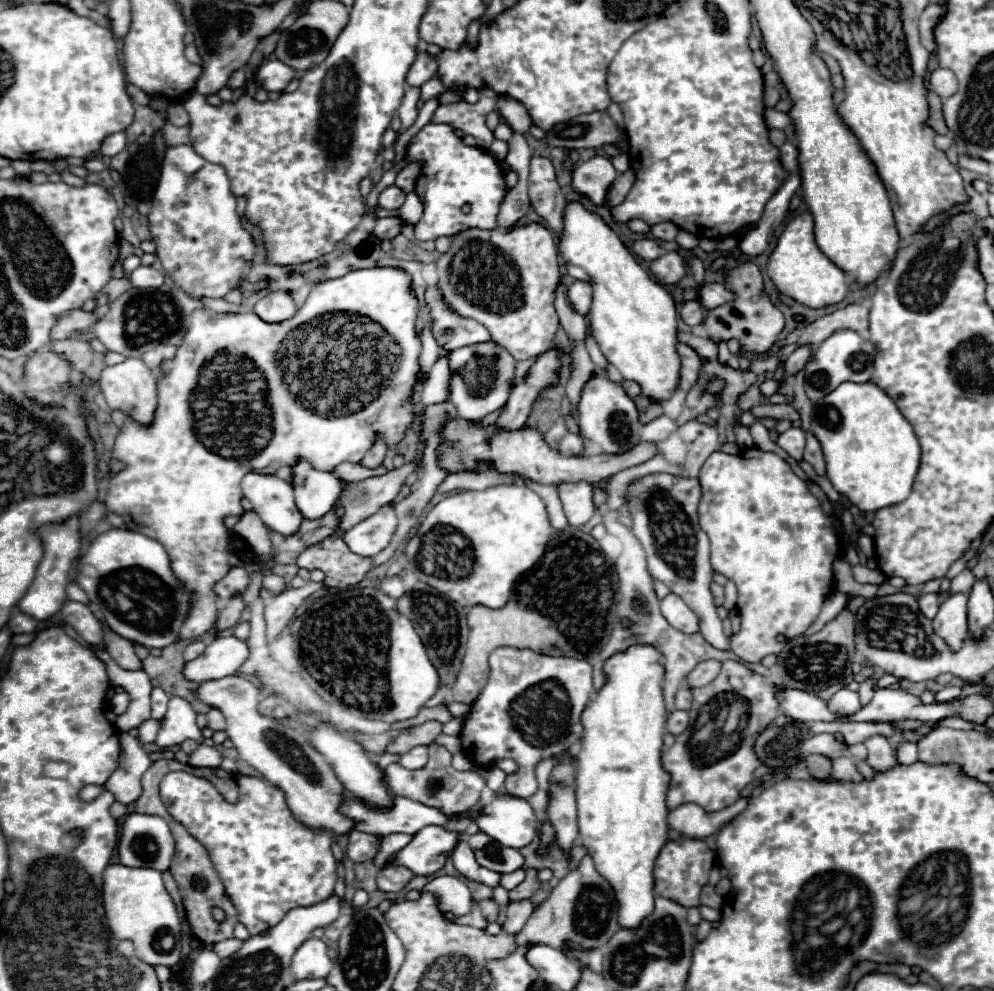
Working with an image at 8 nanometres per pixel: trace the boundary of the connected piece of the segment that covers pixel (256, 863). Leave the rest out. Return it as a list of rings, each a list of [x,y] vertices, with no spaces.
[[[169,772],[161,780],[159,790],[169,814],[207,848],[217,874],[225,884],[225,890],[233,900],[233,906],[237,908],[239,922],[245,924],[251,936],[257,936],[269,930],[271,926],[279,924],[289,910],[297,906],[317,904],[333,894],[337,868],[337,862],[331,854],[333,836],[327,830],[313,830],[301,824],[293,816],[293,812],[289,812],[289,806],[285,804],[285,794],[279,788],[265,784],[265,780],[261,778],[241,776],[239,800],[235,804],[229,804],[209,780],[193,776],[189,772]]]

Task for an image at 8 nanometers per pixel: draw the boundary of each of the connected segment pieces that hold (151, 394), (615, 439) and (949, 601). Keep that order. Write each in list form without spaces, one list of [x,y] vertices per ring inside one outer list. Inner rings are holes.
[[[129,358],[123,364],[107,366],[101,372],[99,388],[111,410],[119,410],[125,416],[133,416],[137,424],[153,424],[153,412],[157,412],[157,372],[149,370],[143,360]]]
[[[605,376],[591,378],[587,382],[587,386],[583,388],[577,424],[579,424],[581,436],[585,436],[593,444],[599,444],[605,454],[627,452],[629,448],[633,448],[641,442],[641,436],[639,436],[641,422],[639,422],[637,408],[633,404],[633,400],[623,392],[623,388],[619,388]]]
[[[949,594],[939,606],[937,616],[933,618],[933,630],[941,636],[953,652],[961,648],[967,638],[967,596]]]

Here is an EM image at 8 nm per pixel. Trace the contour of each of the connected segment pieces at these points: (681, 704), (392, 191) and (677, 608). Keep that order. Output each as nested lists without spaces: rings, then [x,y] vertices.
[[[683,686],[683,688],[677,692],[677,696],[675,696],[675,706],[677,706],[679,710],[689,710],[689,708],[691,708],[691,702],[693,702],[693,694],[691,694],[689,688]]]
[[[389,186],[379,194],[379,206],[387,208],[387,210],[395,210],[403,204],[405,200],[405,192],[401,192],[397,186]]]
[[[673,592],[661,600],[661,614],[673,628],[685,634],[695,634],[699,630],[699,618],[695,612],[685,604],[685,600],[681,600],[681,596]]]

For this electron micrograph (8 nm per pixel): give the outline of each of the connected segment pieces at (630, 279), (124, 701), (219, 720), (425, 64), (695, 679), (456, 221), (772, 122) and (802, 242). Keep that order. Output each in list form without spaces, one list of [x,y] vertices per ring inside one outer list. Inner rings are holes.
[[[579,202],[565,208],[565,236],[559,242],[561,258],[567,266],[567,274],[575,280],[587,280],[593,286],[593,304],[589,310],[591,334],[601,352],[613,364],[625,380],[633,380],[641,386],[641,394],[649,400],[663,404],[673,398],[681,378],[681,358],[677,354],[677,310],[669,292],[637,264],[619,236],[593,212],[587,212]]]
[[[119,692],[119,694],[115,694],[113,698],[111,698],[111,710],[119,716],[119,714],[123,714],[125,710],[127,710],[127,706],[129,706],[129,696],[125,694],[125,692]]]
[[[211,708],[207,712],[207,726],[215,732],[215,730],[225,730],[225,716],[221,716],[221,712],[217,712],[217,708]]]
[[[419,52],[417,60],[413,62],[413,66],[407,72],[407,84],[421,86],[429,78],[433,78],[435,72],[437,72],[437,60],[433,56],[429,56],[427,52]]]
[[[715,660],[699,662],[699,664],[691,670],[691,674],[687,676],[687,686],[689,686],[689,688],[701,688],[701,686],[713,682],[715,676],[719,674],[719,668],[721,668],[721,664],[715,662]]]
[[[449,124],[423,126],[407,146],[407,162],[423,162],[415,180],[415,192],[423,202],[423,216],[413,226],[417,240],[437,240],[439,236],[457,236],[465,228],[499,228],[499,206],[509,192],[501,162],[479,146],[467,146]],[[471,204],[471,212],[463,214],[461,206]]]
[[[765,108],[765,122],[767,122],[767,128],[777,128],[777,130],[783,130],[791,118],[783,112],[777,112],[773,108]]]
[[[809,212],[799,214],[785,226],[775,250],[769,256],[767,274],[779,288],[779,292],[809,308],[825,308],[839,304],[849,292],[847,274],[837,268],[817,246],[813,234],[813,216]]]

